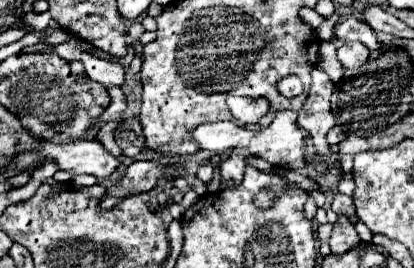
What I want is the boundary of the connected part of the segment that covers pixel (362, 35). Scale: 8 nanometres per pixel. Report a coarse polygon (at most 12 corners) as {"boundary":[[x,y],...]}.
{"boundary":[[348,17],[334,27],[344,43],[360,41],[370,51],[380,49],[366,23]]}

